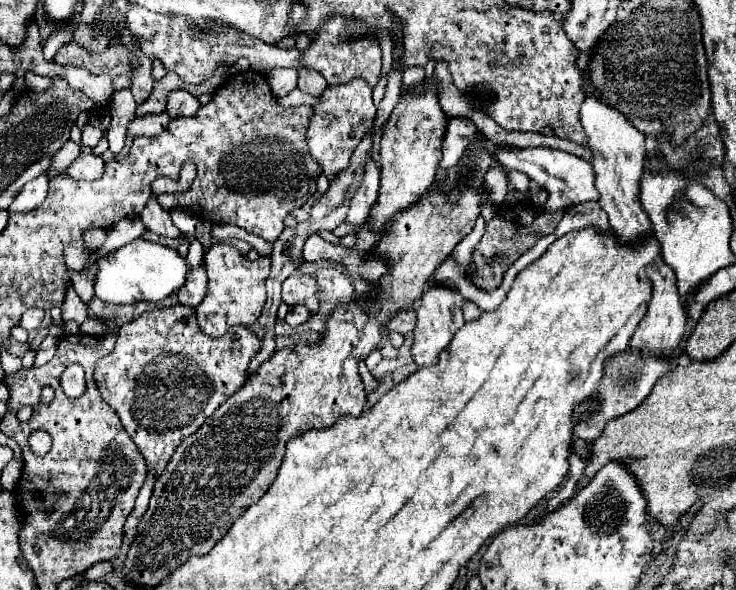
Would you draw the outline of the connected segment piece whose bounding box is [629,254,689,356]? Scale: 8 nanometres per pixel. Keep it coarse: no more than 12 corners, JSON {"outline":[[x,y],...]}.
{"outline":[[659,254],[641,276],[653,294],[629,346],[673,354],[689,330]]}

